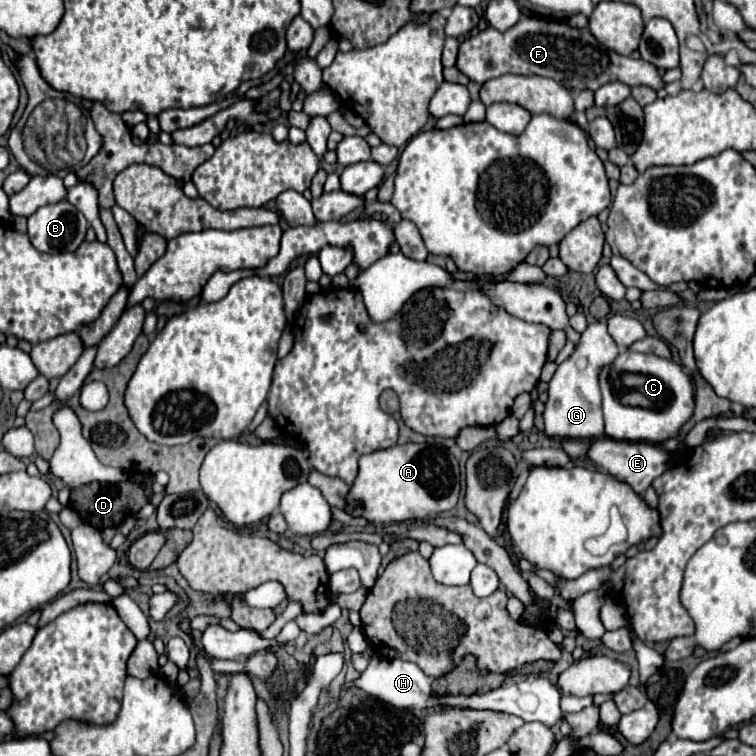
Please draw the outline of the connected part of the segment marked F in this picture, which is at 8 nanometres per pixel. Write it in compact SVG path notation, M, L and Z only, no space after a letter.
M523 15L505 33L487 27L477 35L467 37L459 47L457 69L479 85L505 73L545 75L557 79L557 83L565 83L565 87L569 87L571 93L579 93L583 89L595 91L611 81L621 81L629 87L635 85L647 85L651 89L665 87L665 81L661 79L657 67L645 63L643 59L623 57L607 49L589 33L589 29L573 29L565 21L551 21L527 15Z

